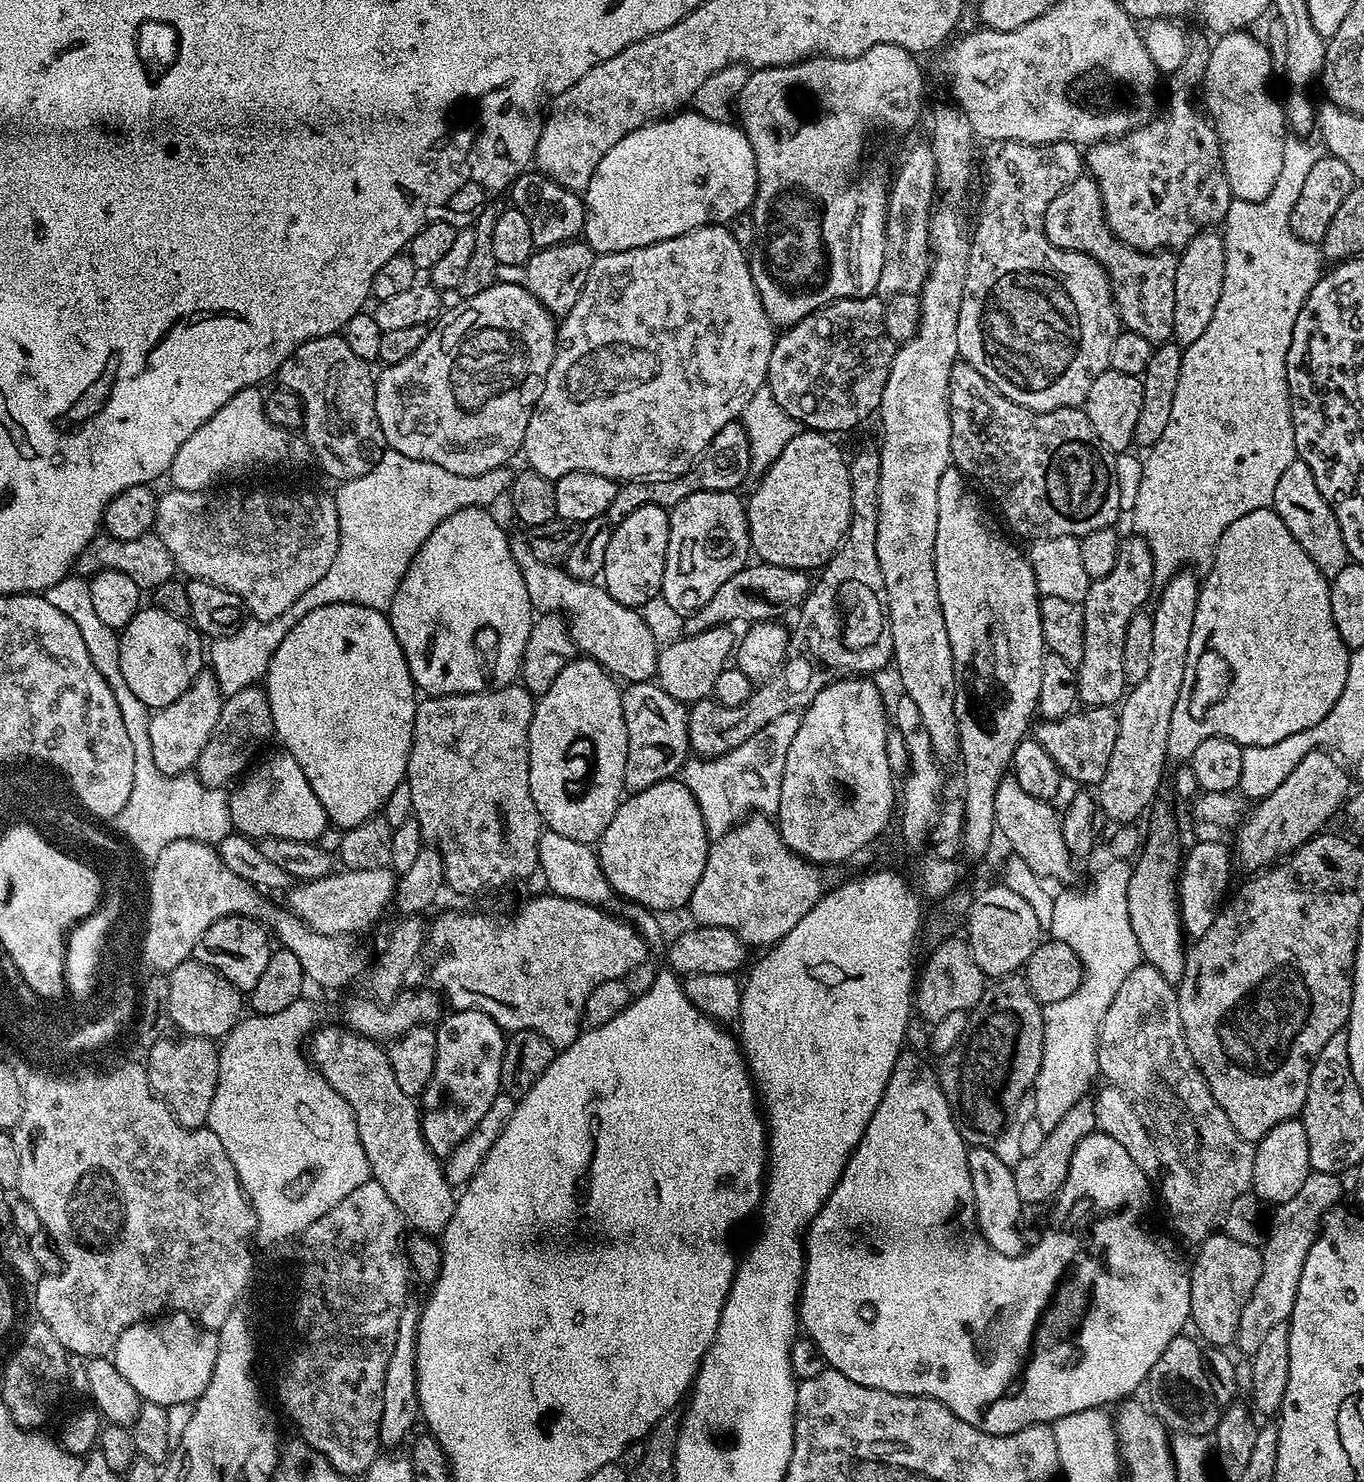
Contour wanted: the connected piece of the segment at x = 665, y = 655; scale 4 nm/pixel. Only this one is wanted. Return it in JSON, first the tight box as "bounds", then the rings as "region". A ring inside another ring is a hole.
{"bounds":[655,626,734,705],"region":[[[728,626],[707,628],[698,634],[681,635],[681,640],[668,644],[659,649],[656,654],[655,683],[660,685],[670,698],[678,698],[678,702],[694,705],[700,700],[707,700],[712,696],[714,682],[718,682],[718,674],[729,667],[734,656],[733,629]]]}

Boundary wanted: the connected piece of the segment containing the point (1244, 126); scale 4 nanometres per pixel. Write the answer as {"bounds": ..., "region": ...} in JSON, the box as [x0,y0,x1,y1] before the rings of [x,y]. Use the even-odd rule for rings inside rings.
{"bounds":[1202,30,1286,202],"region":[[[1248,30],[1225,32],[1217,39],[1220,41],[1213,46],[1212,53],[1207,53],[1202,81],[1202,104],[1220,140],[1220,156],[1224,160],[1226,182],[1230,182],[1233,197],[1242,202],[1262,202],[1262,198],[1266,198],[1266,194],[1274,190],[1274,182],[1278,182],[1278,170],[1282,166],[1282,150],[1286,139],[1286,121],[1281,101],[1275,100],[1268,93],[1272,56],[1268,53],[1267,46],[1262,41],[1255,40],[1250,33]]]}

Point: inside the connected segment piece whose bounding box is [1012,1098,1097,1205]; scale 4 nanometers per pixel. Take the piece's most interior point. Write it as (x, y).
(1039, 1176)

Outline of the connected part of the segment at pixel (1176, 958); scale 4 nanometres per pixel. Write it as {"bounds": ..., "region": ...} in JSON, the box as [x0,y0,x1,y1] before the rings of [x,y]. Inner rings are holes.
{"bounds":[1126,804,1186,986],"region":[[[1159,804],[1151,809],[1152,821],[1148,824],[1148,832],[1146,828],[1142,847],[1132,864],[1126,902],[1130,906],[1130,926],[1134,929],[1134,938],[1138,938],[1143,963],[1154,966],[1154,970],[1158,970],[1166,982],[1176,986],[1184,973],[1186,955],[1186,937],[1184,925],[1180,922],[1178,899],[1182,848],[1180,852],[1175,818],[1168,813],[1166,805]]]}

